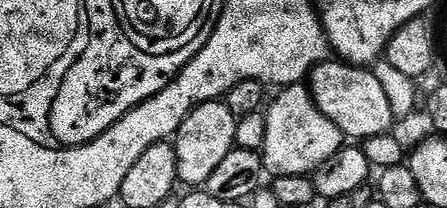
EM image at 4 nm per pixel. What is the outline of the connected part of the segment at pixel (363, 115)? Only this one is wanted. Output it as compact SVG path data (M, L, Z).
M326 60L310 72L307 85L319 112L323 112L323 116L327 116L327 120L331 120L331 124L335 124L346 139L364 140L394 129L391 100L387 100L387 92L383 92L383 84L379 84L372 69L351 66L340 60Z

